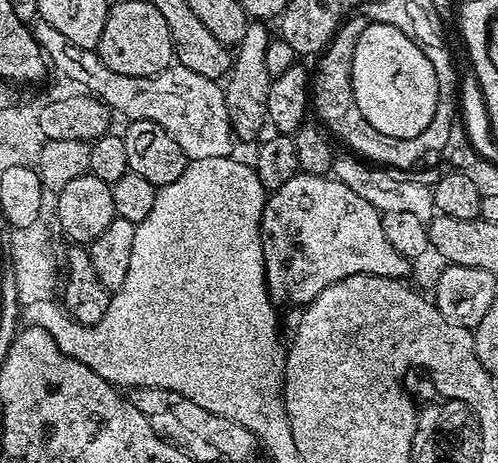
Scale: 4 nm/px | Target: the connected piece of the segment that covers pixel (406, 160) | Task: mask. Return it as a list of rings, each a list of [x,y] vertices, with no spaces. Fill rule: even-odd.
[[[338,36],[328,43],[328,46],[322,51],[317,58],[316,67],[313,66],[310,75],[310,105],[313,112],[317,113],[317,120],[323,125],[324,129],[339,143],[339,141],[346,145],[349,152],[358,156],[361,160],[369,162],[375,166],[383,166],[385,168],[404,173],[413,170],[412,167],[420,159],[424,158],[430,153],[439,154],[449,141],[452,139],[452,131],[456,126],[459,108],[459,91],[438,91],[438,101],[435,102],[434,117],[422,133],[418,133],[415,137],[400,138],[388,137],[386,134],[374,129],[370,121],[362,116],[361,110],[358,108],[358,103],[354,100],[353,93],[353,59],[354,50],[357,43],[352,43],[352,47],[344,47],[338,45]]]

